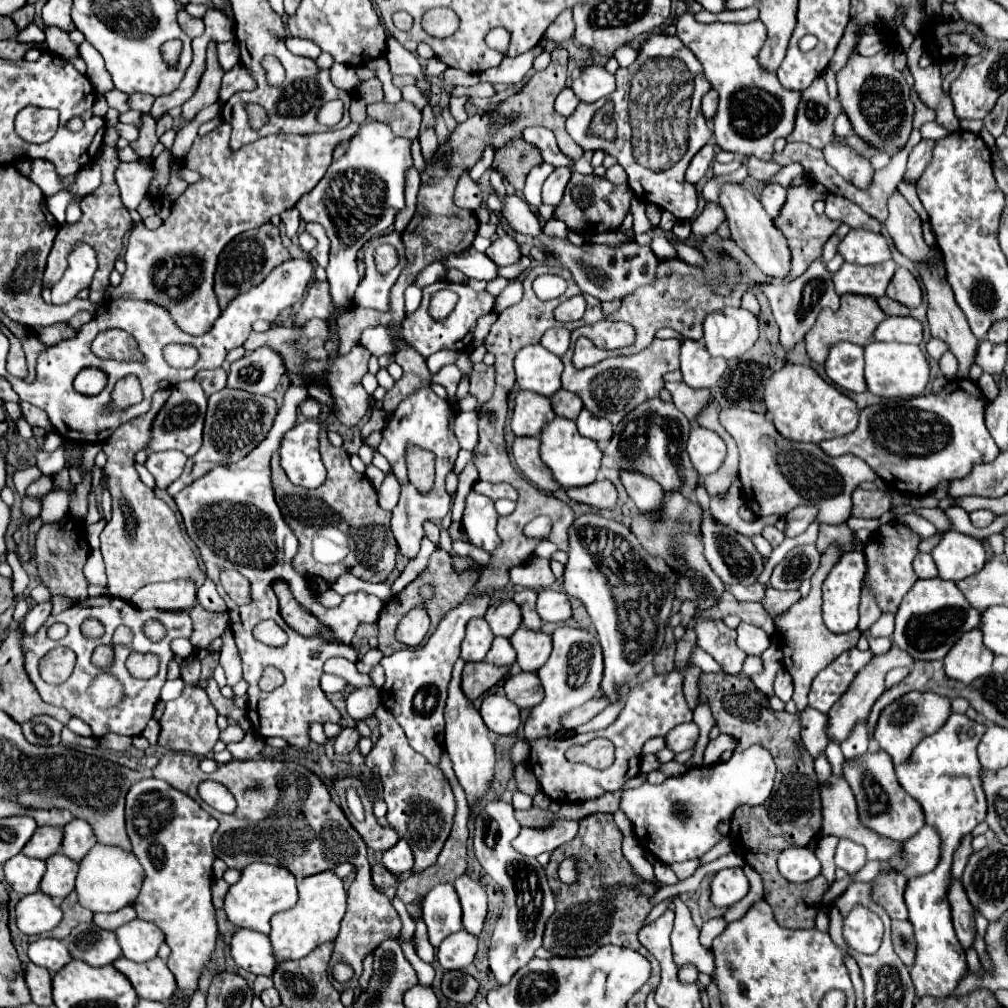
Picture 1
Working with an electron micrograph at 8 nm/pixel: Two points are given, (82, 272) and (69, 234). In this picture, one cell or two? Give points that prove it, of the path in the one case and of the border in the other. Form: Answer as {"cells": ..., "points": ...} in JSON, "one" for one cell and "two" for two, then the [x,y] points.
{"cells":"two","points":[[57,284],[65,273],[67,256],[70,256],[71,250],[74,250],[77,244],[85,243],[94,248],[97,257],[97,269],[89,287]]}

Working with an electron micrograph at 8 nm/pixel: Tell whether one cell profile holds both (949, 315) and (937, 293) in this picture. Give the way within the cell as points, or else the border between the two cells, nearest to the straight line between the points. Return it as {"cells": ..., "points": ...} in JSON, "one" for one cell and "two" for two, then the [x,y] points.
{"cells":"one","points":[[939,306]]}

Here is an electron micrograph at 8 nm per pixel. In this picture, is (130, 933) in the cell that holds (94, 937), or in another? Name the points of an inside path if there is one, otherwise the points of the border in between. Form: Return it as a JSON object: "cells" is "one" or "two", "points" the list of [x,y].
{"cells":"two","points":[[115,932],[118,943],[122,948],[123,956]]}

